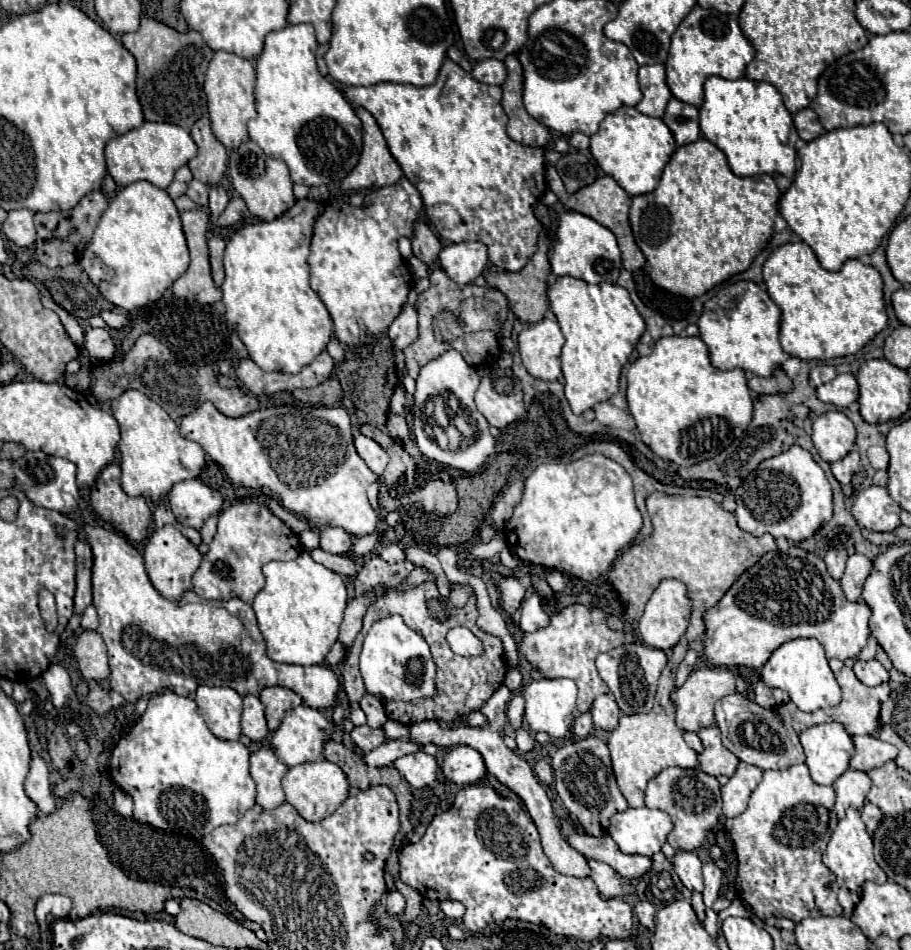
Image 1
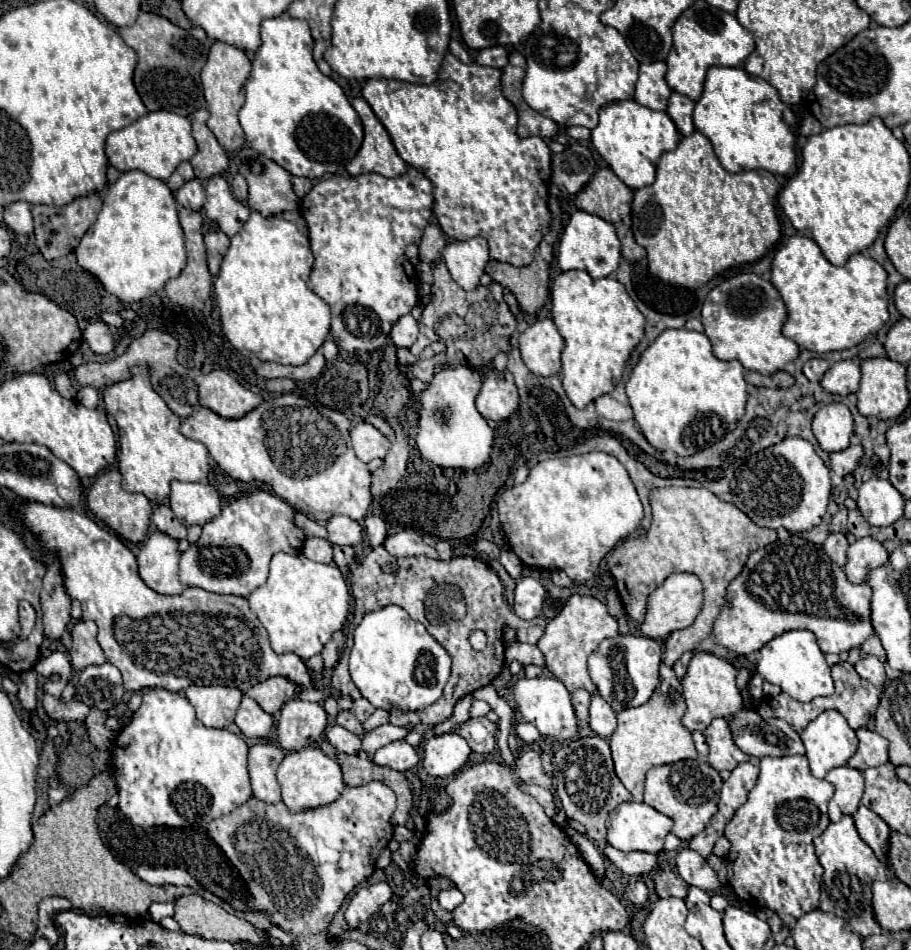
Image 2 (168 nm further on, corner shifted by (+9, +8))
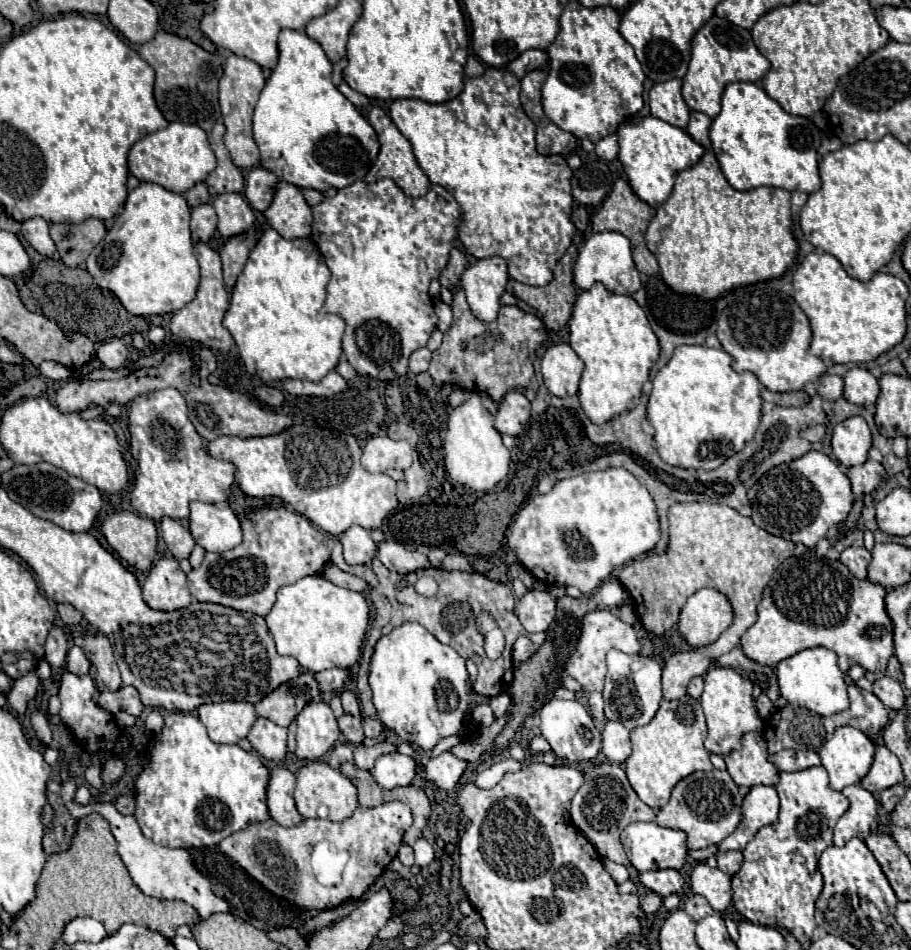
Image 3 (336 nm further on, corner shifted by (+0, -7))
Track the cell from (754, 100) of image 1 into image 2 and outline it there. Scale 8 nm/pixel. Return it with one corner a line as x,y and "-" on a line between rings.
711,67
705,77
705,87
701,99
695,103
693,123
697,131
701,131
713,145
715,155
719,157
723,169
729,173
741,173
747,169
765,169
775,175
791,175
795,173
795,131
797,117
789,105
779,99
779,93
765,79
749,75
741,67

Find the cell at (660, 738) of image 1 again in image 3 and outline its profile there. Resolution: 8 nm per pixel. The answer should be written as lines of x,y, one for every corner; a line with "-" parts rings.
682,696
680,700
660,702
660,710
656,712
654,720
646,726
634,728
630,732
632,738
632,756
624,762
628,780
636,790
638,798
648,804
650,808
662,808
672,788
696,770
712,770
710,754
704,748
706,738
706,718
702,706
692,696

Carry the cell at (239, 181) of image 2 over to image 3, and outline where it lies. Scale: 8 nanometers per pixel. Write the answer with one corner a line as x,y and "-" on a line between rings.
256,166
250,170
250,174
246,178
244,194
254,210
264,212
274,198
276,186
278,186
278,176
262,166

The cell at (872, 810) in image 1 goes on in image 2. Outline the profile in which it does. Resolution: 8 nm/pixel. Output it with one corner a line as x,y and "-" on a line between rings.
861,805
857,813
853,815
855,827
861,835
861,839
875,851
875,855
885,863
885,841
889,841
889,825
871,809

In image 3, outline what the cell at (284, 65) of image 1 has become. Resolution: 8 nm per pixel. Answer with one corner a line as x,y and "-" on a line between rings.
282,30
280,58
254,110
260,166
298,188
326,192
362,180
378,156
376,130
332,84
332,64
322,46
298,30

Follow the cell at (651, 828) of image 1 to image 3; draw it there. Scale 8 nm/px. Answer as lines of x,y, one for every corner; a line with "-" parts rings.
634,822
622,830
622,844
626,848
630,864
638,872
648,872
648,870
664,870
664,868
674,868
680,870
686,864
688,858
688,848
686,848
686,834
682,830
672,830
672,828
662,828
656,822

